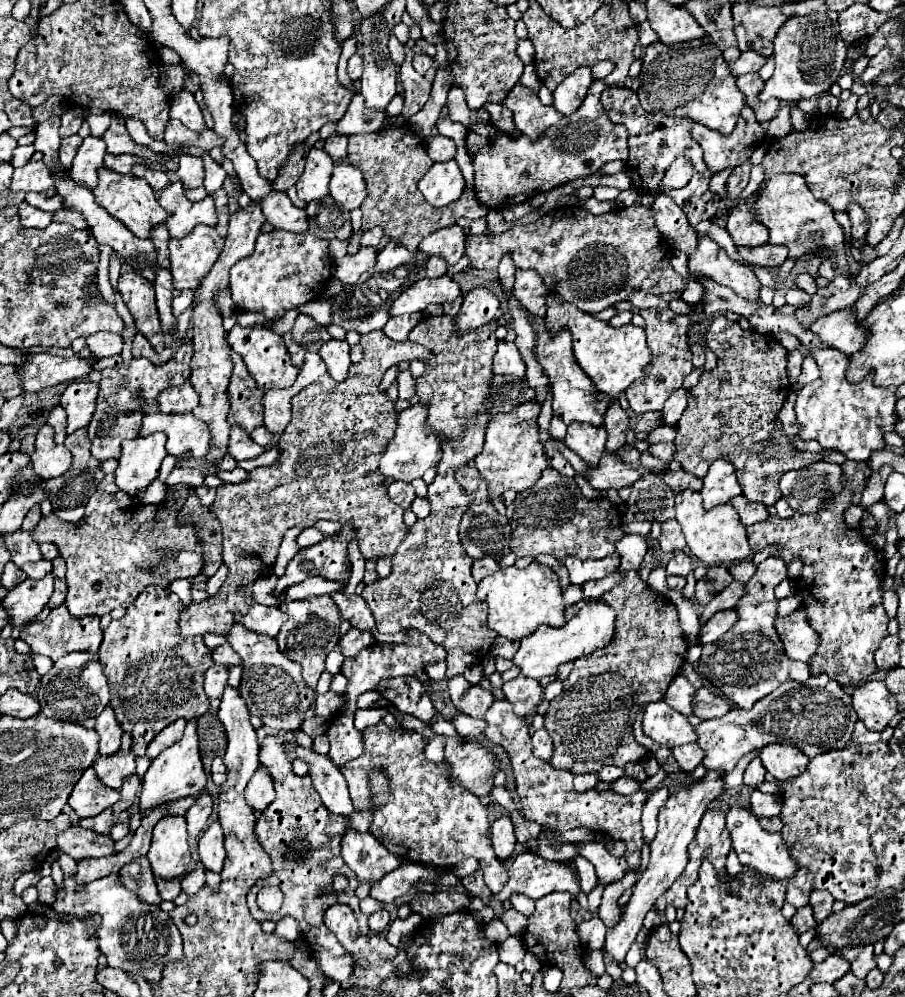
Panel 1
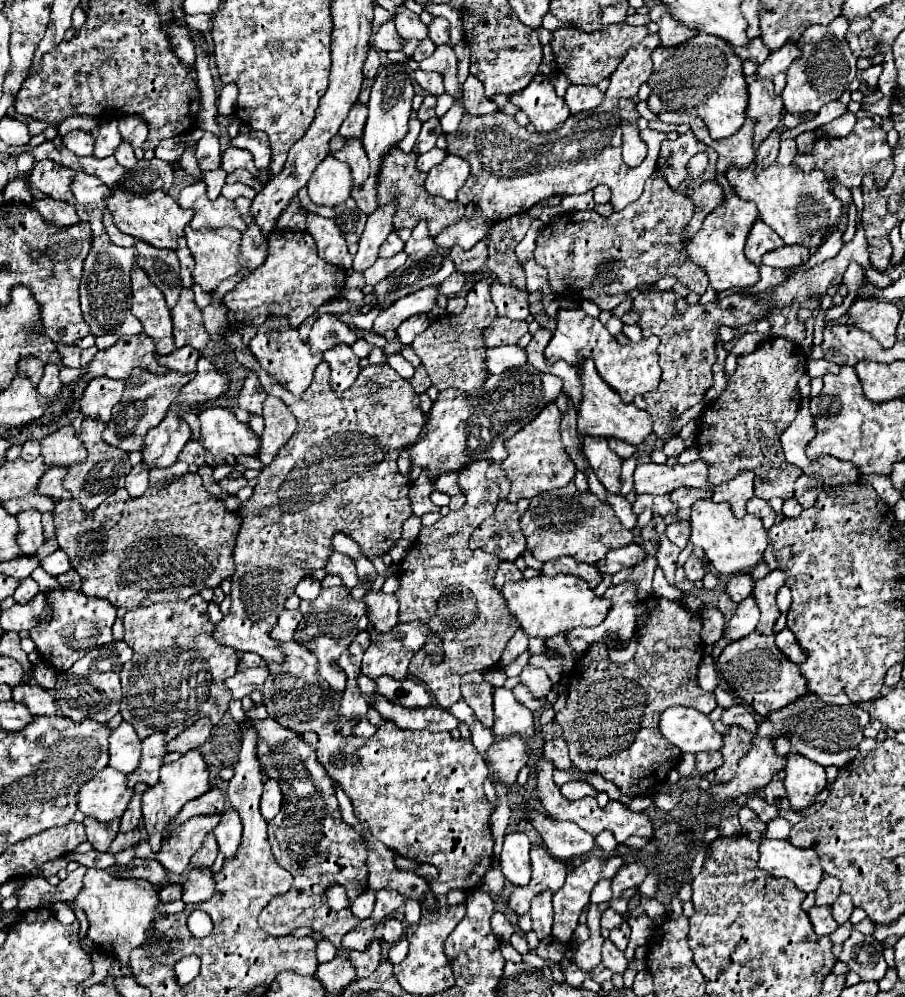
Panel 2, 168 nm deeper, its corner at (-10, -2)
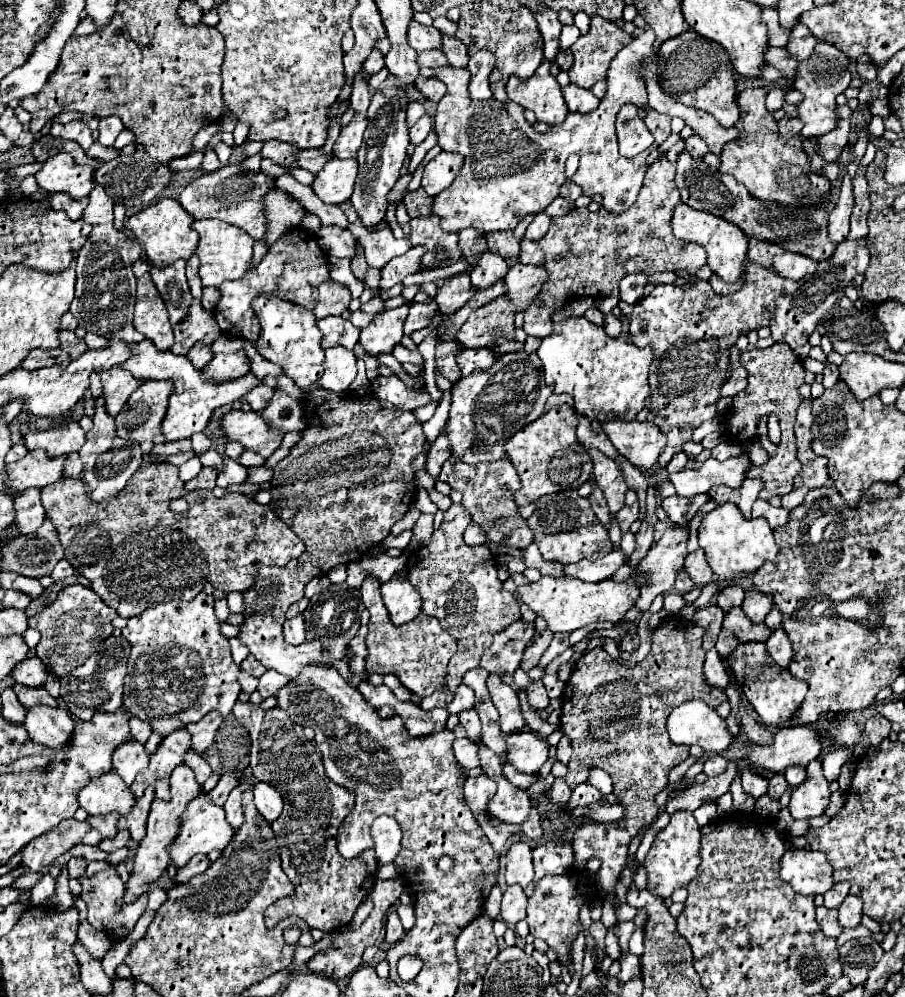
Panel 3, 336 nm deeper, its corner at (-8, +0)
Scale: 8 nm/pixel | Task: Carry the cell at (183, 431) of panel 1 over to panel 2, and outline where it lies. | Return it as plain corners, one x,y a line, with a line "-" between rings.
207,407
199,415
201,425
201,443
215,455
225,459
227,455
255,455
259,449
259,437
251,431
249,425
237,421
233,411
225,407

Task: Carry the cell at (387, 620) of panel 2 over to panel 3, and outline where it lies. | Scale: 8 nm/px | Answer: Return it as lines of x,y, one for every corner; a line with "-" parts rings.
391,579
389,583
383,583
381,595
395,625
403,625
421,613
421,597
407,579

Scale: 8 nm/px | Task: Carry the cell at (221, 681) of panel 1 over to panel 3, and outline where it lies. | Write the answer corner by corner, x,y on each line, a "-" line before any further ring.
269,669
269,671
259,679
259,687
257,687
257,691
259,691
265,699
267,699
267,697
275,697
277,691
279,691
281,687
285,687
289,681
291,681
289,677
281,675
281,673
273,671
273,669

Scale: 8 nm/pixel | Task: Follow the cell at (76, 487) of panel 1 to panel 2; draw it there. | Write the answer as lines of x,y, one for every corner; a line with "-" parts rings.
93,419
83,421
81,439
83,439
83,445
85,445
89,457
83,463
79,463
77,467
69,467
69,471
63,479
63,487
73,495
75,501
79,501
79,505
83,507
83,513
91,513
109,495
113,495
119,487
123,487
125,475
131,471
131,463
129,463
127,453
103,443
101,433
105,431
105,427
107,427
105,423
99,423
99,421
93,421

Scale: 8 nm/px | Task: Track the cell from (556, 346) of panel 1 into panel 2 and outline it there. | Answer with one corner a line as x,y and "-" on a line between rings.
579,359
579,363
573,367
575,367
575,371
579,375
579,383
581,383
581,401
579,401
579,413
577,413
579,435
617,437
631,445
643,443
645,437
651,433
649,413
637,409
633,403
623,403
619,393
613,391
613,387
605,385
605,381
599,377
591,359

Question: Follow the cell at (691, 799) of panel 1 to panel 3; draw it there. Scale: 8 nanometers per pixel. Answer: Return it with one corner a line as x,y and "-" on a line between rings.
795,725
777,729
773,745
759,747
749,743
743,747
743,751
747,753
747,763
751,767
783,773
789,765
809,765
809,761
817,759
823,751
823,741
813,729

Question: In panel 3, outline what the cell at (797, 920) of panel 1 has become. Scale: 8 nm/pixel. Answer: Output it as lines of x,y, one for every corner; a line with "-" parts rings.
817,907
817,921
821,925
821,931
827,935
827,937
839,937
843,927
839,925
839,919
837,919
837,909
825,909
825,907

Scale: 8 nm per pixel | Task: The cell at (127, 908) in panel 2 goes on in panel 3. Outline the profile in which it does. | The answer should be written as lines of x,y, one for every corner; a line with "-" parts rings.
113,867
99,871
93,877
81,875
79,883
83,887
81,899
89,909
89,923
97,931
101,931
101,927
105,933
111,933
117,927
133,929
147,907
147,895
143,895
135,903
123,905
121,913
115,913
115,903
119,897
123,897
125,883

